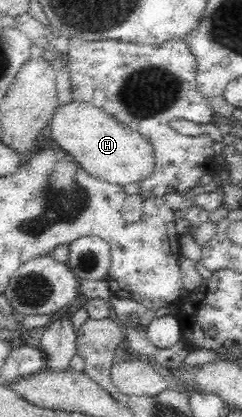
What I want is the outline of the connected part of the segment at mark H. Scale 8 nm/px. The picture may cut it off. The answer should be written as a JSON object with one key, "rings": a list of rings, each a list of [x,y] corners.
{"rings":[[[73,100],[69,104],[56,108],[51,115],[46,132],[64,152],[68,153],[92,177],[125,186],[138,180],[142,181],[152,171],[154,151],[151,144],[144,139],[144,136],[140,135],[140,132],[120,123],[116,118],[108,115],[107,111],[102,111],[102,109],[90,102]]]}

